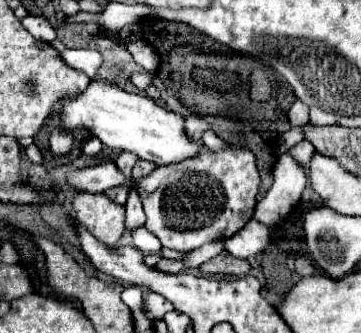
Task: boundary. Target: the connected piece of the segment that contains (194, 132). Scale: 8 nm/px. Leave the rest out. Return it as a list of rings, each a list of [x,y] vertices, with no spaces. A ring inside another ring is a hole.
[[[186,118],[186,134],[192,138],[192,140],[200,140],[200,136],[210,130],[210,124],[206,120],[200,120],[200,118]]]

